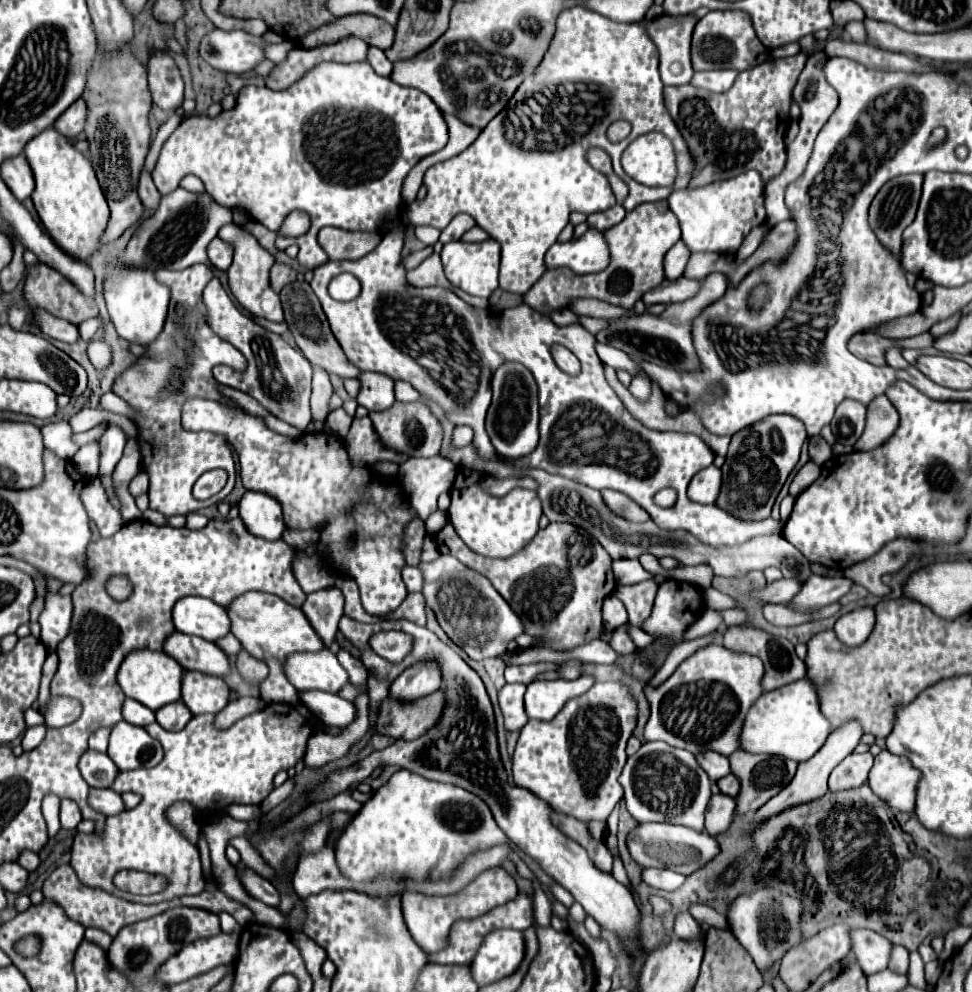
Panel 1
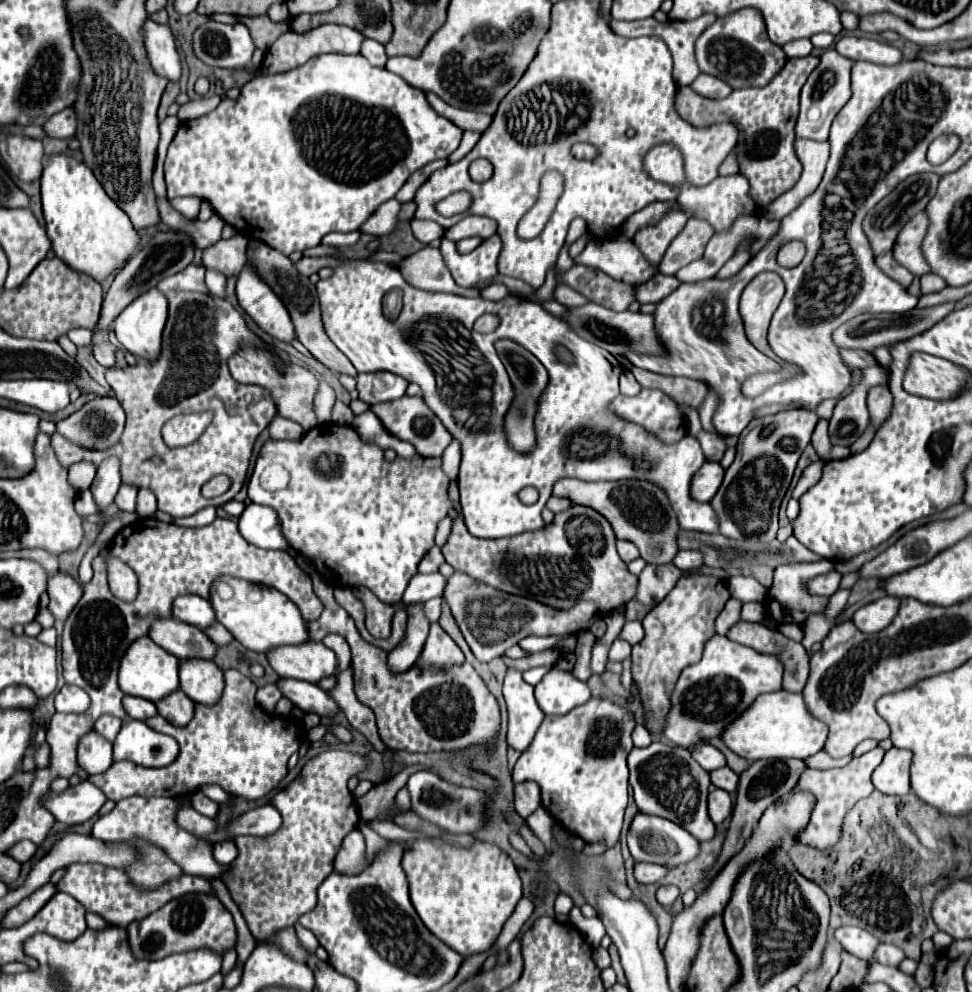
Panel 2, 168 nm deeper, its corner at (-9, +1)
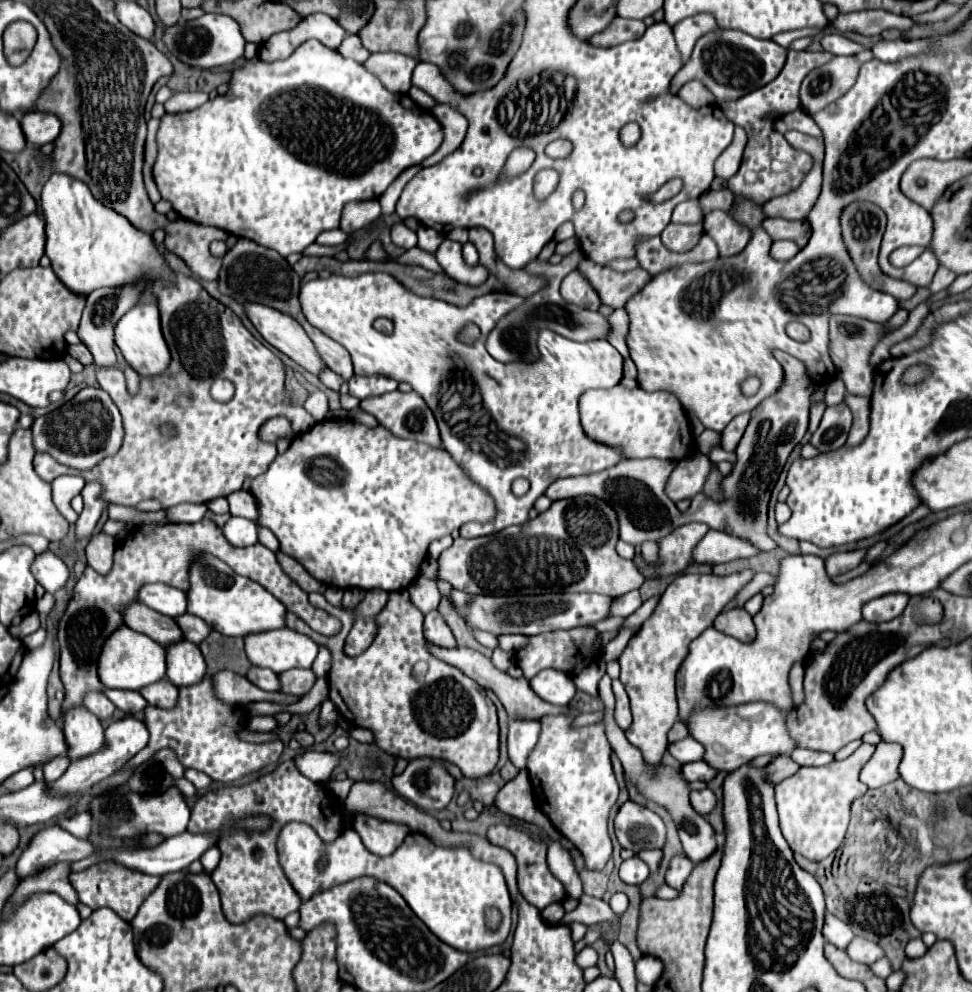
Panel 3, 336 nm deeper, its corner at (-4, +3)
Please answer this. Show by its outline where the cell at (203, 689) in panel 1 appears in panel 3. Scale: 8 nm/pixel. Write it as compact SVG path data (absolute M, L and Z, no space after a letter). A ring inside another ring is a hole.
M180 640L166 648L166 678L174 686L194 686L206 674L202 652L196 644Z

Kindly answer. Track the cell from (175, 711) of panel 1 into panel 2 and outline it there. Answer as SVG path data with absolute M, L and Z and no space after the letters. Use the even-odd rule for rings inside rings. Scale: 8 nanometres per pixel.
M177 690L175 694L169 694L155 706L157 706L159 714L163 718L167 718L167 722L171 722L173 726L187 726L195 714L193 700L189 700L181 690Z

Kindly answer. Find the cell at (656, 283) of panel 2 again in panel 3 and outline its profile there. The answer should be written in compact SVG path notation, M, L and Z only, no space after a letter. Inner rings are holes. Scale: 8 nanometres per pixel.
M582 258L576 270L586 276L592 288L596 288L596 294L602 298L602 304L614 310L622 308L626 300L650 280L650 274L642 268L634 268L632 272L616 272L608 266L594 264L588 258Z

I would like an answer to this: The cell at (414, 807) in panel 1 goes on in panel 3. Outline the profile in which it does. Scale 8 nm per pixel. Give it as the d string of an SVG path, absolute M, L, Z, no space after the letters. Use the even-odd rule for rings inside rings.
M414 758L400 776L392 778L394 790L420 810L442 810L454 796L454 776L434 758Z

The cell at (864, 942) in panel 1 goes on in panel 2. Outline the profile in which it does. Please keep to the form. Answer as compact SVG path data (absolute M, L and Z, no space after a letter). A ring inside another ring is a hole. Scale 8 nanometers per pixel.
M843 926L839 930L835 930L835 938L841 942L841 946L845 946L845 950L865 962L873 962L873 954L877 950L877 946L881 944L879 938L875 938L873 934L869 934L867 930L861 930L857 926Z

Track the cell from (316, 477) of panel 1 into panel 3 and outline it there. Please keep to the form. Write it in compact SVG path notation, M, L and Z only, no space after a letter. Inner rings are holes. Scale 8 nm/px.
M346 418L322 420L312 430L296 436L294 442L290 444L290 448L284 454L276 456L276 460L270 464L266 474L262 474L250 482L250 492L254 494L254 498L258 502L260 524L274 532L274 536L280 540L280 550L284 554L292 556L294 560L298 560L308 570L308 574L314 576L318 582L328 584L328 586L338 586L338 588L352 588L352 586L362 588L362 590L380 588L386 592L406 588L420 574L420 564L426 560L426 550L432 540L450 534L452 530L460 528L466 522L482 522L484 524L484 522L492 522L496 518L496 506L494 506L492 496L488 496L488 492L484 492L480 486L476 486L476 482L468 478L468 474L452 460L452 456L444 448L432 448L432 446L420 444L416 440L404 440L404 438L392 436L392 432L388 432L388 428L384 428L380 424L376 428L370 428L370 426L364 426L364 424L346 420Z

